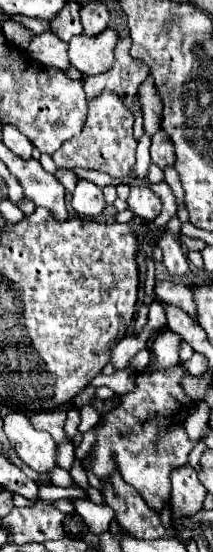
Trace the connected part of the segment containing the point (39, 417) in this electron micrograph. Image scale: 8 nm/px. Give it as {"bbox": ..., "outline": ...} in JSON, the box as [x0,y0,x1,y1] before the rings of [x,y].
{"bbox":[30,408,66,444],"outline":[[[54,408],[54,410],[48,410],[48,412],[36,412],[32,418],[30,418],[32,426],[36,430],[46,430],[56,444],[60,444],[64,440],[64,422],[66,422],[66,412],[60,410],[60,408]]]}

